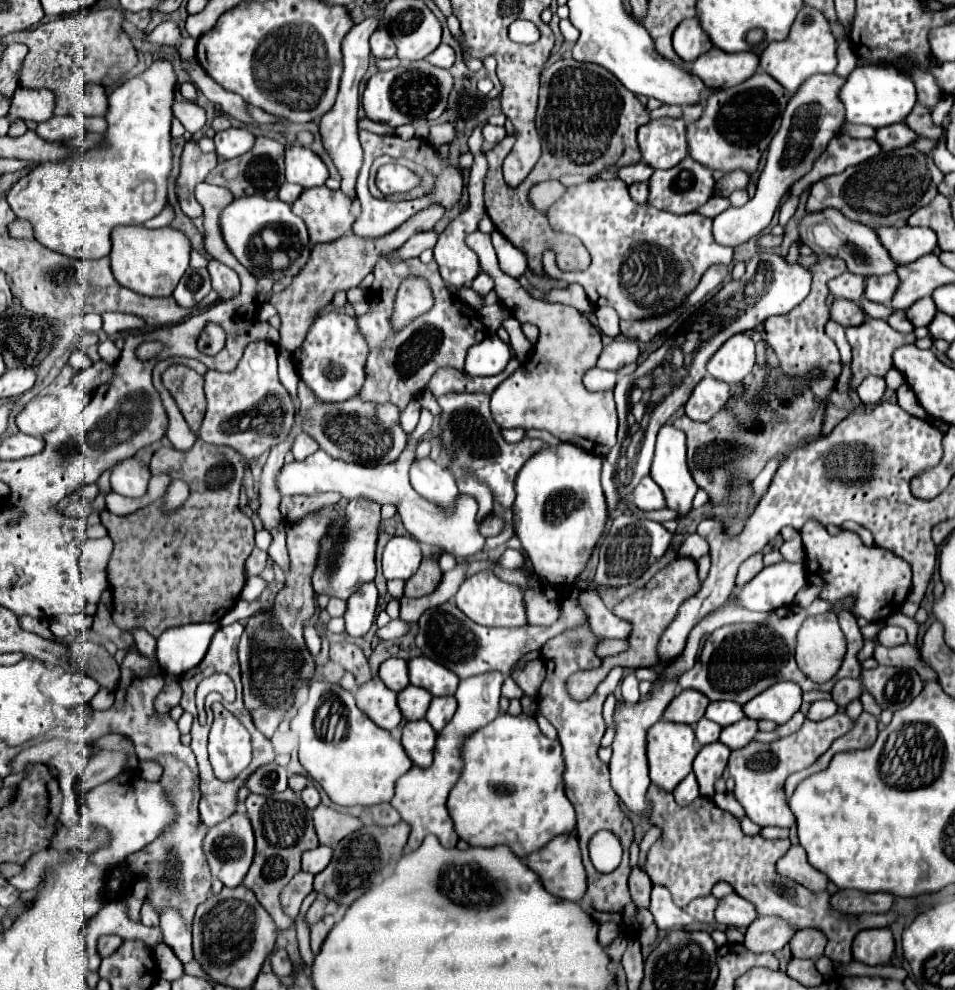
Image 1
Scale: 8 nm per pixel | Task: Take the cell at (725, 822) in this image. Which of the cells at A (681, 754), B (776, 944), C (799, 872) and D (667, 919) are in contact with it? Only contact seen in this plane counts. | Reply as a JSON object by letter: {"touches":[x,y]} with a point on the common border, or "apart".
{"A":{"touches":[661,787]},"B":{"touches":[781,918]},"C":{"touches":[791,878]},"D":{"touches":[670,894]}}

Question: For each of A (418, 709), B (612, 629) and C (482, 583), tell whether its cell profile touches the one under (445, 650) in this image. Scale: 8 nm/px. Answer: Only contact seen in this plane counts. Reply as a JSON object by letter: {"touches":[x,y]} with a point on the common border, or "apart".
{"A":"apart","B":{"touches":[581,605]},"C":{"touches":[482,624]}}

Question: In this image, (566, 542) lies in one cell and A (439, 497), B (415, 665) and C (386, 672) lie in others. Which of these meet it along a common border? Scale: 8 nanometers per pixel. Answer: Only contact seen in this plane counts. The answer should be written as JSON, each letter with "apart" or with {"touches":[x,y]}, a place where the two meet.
{"A":"apart","B":"apart","C":"apart"}

